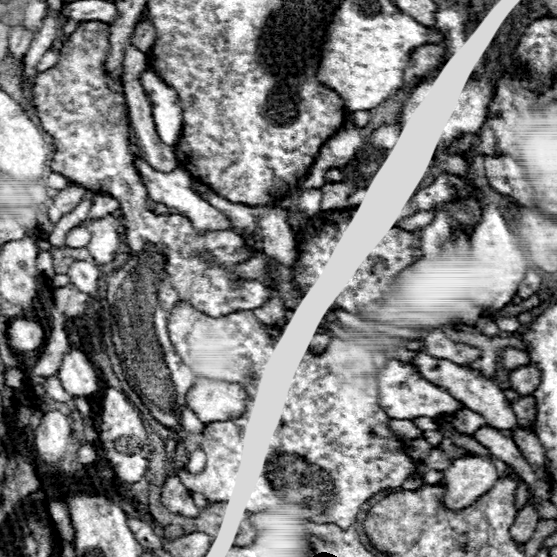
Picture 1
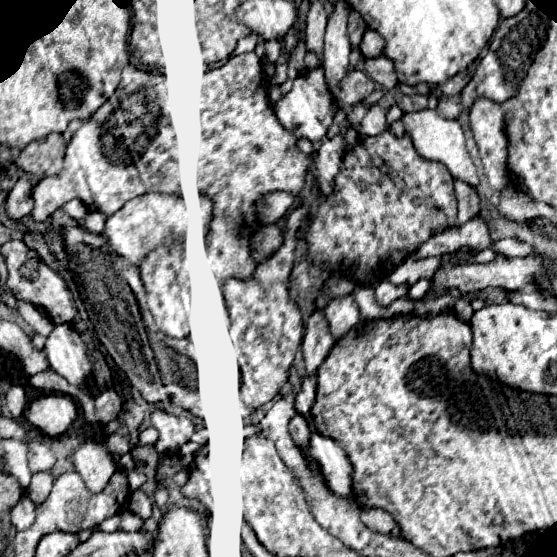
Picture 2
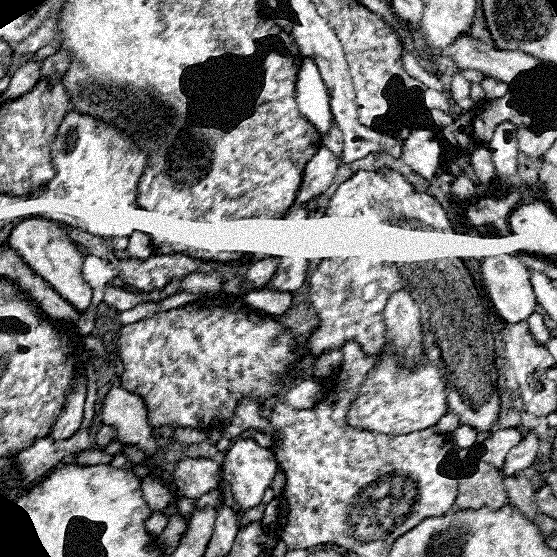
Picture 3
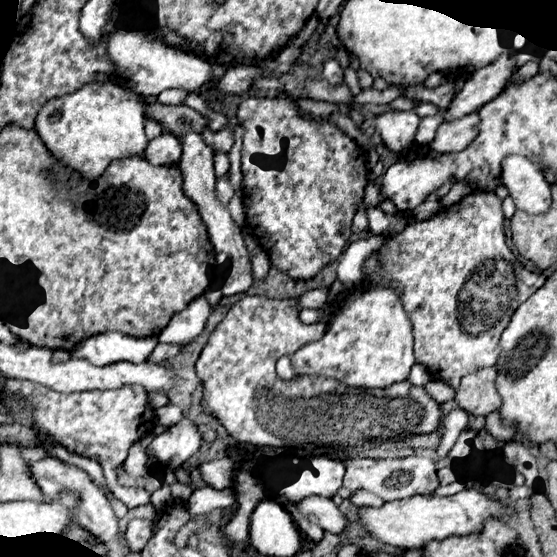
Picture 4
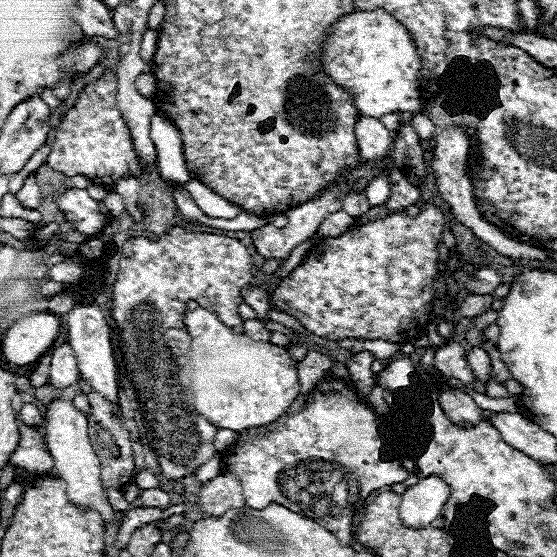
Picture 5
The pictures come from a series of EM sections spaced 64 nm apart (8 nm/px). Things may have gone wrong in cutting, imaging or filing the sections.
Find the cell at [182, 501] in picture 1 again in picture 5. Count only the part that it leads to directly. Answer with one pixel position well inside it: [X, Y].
[156, 498]

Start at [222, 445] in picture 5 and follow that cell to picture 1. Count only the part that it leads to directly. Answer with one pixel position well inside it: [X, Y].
[188, 421]

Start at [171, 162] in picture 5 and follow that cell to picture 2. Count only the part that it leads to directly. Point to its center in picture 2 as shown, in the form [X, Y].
[329, 454]

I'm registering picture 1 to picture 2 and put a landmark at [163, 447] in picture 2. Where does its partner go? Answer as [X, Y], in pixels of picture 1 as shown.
[71, 219]

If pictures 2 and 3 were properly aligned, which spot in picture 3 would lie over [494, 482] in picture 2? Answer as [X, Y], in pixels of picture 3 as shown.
[158, 35]

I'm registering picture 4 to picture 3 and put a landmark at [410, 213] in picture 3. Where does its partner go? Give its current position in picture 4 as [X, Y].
[241, 403]

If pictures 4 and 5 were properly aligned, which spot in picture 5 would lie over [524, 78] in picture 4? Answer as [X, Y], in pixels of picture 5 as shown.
[533, 467]

